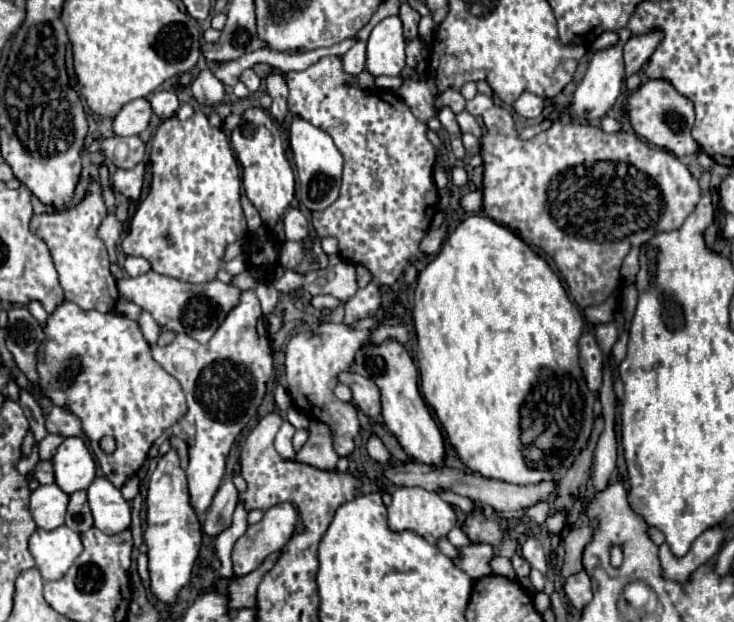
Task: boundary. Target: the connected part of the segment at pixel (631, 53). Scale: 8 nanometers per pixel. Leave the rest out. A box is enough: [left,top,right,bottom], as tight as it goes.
[622,30,662,78]

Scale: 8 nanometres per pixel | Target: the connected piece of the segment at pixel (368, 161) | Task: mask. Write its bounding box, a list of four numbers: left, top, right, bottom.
[286,56,440,324]

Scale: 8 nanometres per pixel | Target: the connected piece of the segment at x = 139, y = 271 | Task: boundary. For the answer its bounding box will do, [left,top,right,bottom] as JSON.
[124,256,150,276]

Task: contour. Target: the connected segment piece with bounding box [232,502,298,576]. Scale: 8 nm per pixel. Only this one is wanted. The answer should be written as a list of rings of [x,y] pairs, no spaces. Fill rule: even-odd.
[[[286,502],[286,504],[278,504],[278,506],[270,508],[270,510],[266,510],[264,516],[262,516],[262,520],[260,520],[258,524],[248,526],[248,530],[236,540],[234,550],[232,550],[234,574],[236,574],[236,576],[246,576],[246,574],[250,574],[252,570],[260,568],[262,562],[264,562],[270,554],[280,552],[280,550],[286,546],[286,542],[290,540],[292,532],[294,532],[296,518],[298,518],[298,516],[296,516],[294,506]]]

